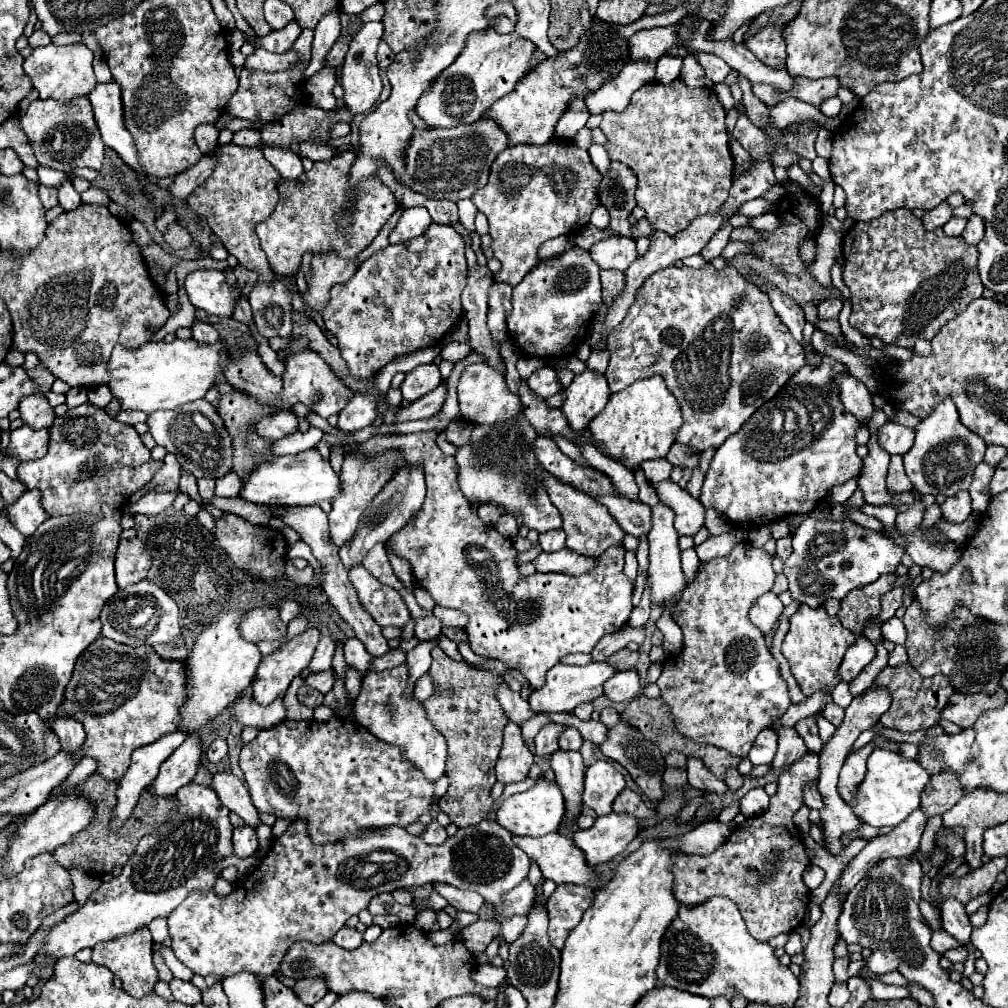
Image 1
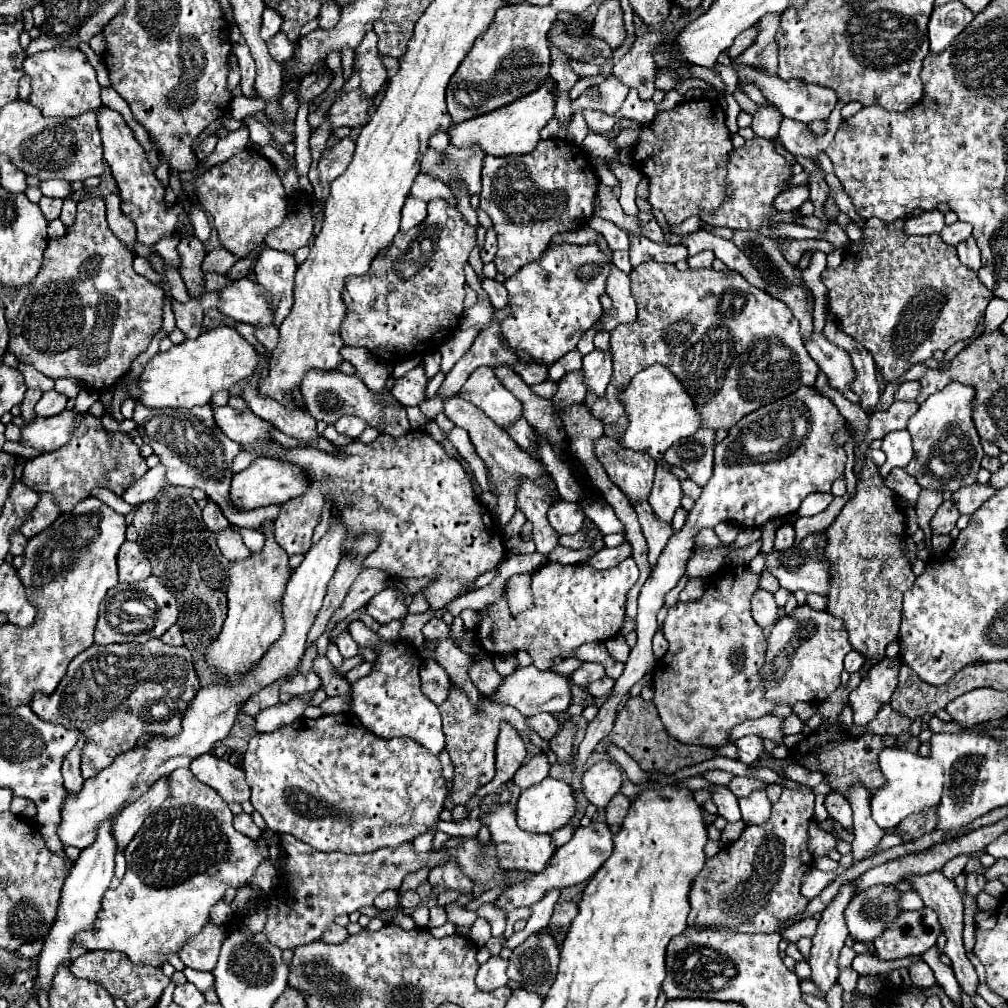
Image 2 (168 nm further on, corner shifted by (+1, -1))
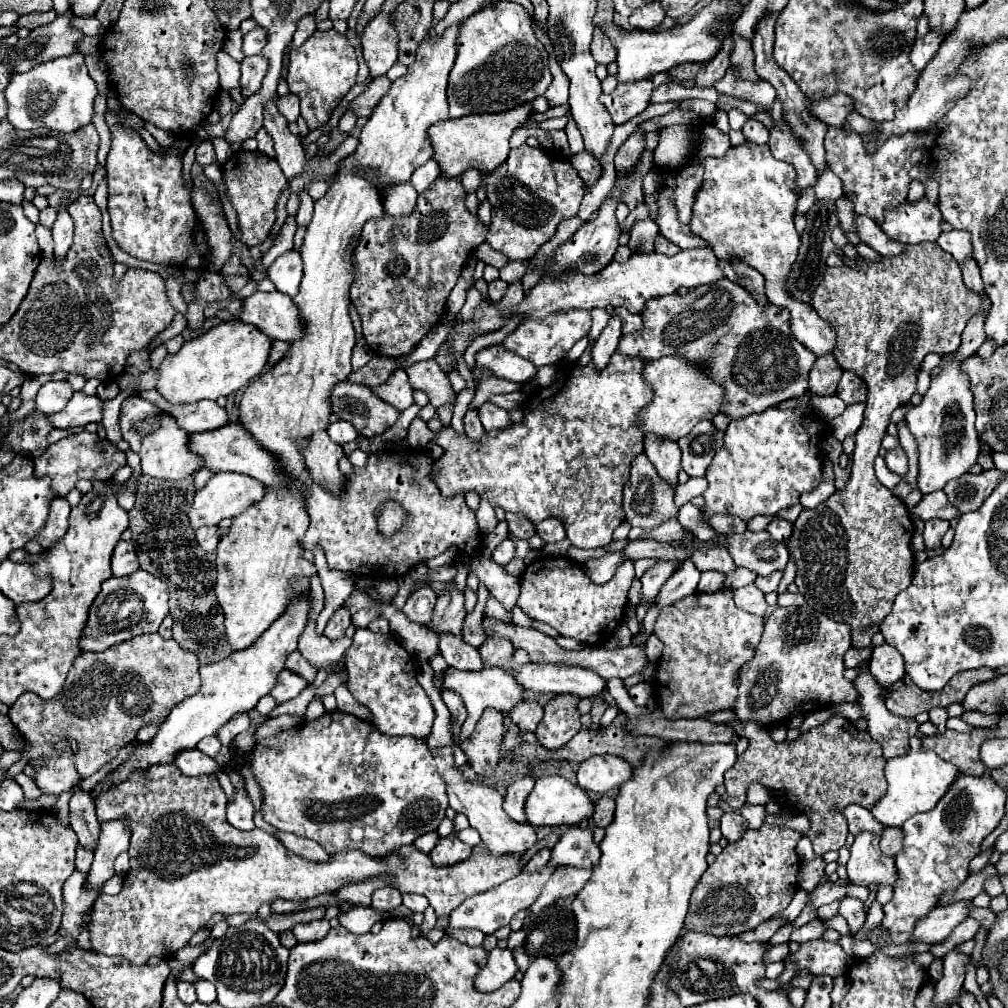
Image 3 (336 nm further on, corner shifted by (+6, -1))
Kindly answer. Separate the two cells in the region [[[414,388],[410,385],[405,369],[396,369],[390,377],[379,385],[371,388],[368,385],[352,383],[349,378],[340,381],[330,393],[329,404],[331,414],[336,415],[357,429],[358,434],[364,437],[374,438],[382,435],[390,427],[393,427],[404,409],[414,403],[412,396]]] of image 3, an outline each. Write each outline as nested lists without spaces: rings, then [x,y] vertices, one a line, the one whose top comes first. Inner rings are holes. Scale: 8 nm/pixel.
[[[396,369],[390,377],[379,385],[373,388],[373,392],[385,401],[392,405],[397,411],[402,412],[414,403],[412,396],[414,388],[410,385],[405,369]]]
[[[340,381],[330,393],[331,414],[357,429],[358,434],[374,438],[393,427],[401,412],[382,401],[368,385]]]

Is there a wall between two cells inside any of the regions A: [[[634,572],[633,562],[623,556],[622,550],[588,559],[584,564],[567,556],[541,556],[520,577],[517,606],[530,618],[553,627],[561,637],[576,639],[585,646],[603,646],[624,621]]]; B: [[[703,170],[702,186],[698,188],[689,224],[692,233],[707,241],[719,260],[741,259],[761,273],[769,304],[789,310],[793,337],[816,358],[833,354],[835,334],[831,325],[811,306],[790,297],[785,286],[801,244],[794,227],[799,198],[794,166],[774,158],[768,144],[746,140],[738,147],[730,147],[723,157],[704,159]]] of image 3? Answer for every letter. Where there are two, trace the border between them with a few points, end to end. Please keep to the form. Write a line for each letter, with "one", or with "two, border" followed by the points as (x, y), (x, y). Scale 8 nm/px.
A: two, border (626, 560), (603, 583), (595, 583), (585, 573), (581, 567), (582, 564)
B: one

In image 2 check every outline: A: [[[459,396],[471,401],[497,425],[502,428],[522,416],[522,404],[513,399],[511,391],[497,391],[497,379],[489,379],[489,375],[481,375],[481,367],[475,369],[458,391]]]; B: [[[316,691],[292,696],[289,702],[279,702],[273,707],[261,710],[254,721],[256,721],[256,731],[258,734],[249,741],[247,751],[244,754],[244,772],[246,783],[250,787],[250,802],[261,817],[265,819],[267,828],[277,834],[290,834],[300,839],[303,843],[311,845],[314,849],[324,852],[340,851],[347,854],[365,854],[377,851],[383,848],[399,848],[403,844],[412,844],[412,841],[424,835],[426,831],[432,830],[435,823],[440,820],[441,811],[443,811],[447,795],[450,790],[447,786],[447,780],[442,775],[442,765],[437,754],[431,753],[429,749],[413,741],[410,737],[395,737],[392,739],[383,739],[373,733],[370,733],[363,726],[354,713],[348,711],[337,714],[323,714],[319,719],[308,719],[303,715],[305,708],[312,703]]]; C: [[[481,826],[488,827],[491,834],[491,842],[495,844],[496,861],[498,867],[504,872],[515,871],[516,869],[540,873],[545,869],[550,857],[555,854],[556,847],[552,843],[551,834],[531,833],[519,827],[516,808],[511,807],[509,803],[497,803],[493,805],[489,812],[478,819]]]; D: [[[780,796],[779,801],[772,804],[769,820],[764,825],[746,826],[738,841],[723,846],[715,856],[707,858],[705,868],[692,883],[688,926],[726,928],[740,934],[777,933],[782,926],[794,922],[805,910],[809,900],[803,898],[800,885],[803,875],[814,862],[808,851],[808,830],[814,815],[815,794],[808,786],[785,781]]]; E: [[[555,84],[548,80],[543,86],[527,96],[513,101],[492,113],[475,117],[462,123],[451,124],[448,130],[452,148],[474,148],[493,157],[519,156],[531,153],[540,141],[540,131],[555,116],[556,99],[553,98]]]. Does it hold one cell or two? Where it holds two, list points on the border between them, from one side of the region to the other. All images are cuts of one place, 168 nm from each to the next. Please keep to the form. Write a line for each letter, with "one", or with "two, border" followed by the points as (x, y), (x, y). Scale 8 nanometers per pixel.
A: one
B: two, border (304, 716), (296, 718), (275, 730), (258, 732)
C: one
D: one
E: one

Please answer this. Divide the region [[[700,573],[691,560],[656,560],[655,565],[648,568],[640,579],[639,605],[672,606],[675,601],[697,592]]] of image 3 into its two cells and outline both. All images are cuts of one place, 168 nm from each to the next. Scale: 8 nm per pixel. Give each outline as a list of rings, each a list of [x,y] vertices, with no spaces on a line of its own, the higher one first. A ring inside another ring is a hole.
[[[658,559],[655,565],[648,568],[642,575],[640,581],[642,582],[642,590],[640,591],[640,604],[651,607],[656,604],[660,588],[665,585],[671,575],[680,567],[681,561]]]
[[[691,560],[681,562],[680,567],[674,571],[671,577],[666,580],[665,585],[660,588],[656,604],[661,608],[672,606],[675,601],[697,592],[696,586],[698,586],[700,573],[700,570],[696,568],[696,565]]]

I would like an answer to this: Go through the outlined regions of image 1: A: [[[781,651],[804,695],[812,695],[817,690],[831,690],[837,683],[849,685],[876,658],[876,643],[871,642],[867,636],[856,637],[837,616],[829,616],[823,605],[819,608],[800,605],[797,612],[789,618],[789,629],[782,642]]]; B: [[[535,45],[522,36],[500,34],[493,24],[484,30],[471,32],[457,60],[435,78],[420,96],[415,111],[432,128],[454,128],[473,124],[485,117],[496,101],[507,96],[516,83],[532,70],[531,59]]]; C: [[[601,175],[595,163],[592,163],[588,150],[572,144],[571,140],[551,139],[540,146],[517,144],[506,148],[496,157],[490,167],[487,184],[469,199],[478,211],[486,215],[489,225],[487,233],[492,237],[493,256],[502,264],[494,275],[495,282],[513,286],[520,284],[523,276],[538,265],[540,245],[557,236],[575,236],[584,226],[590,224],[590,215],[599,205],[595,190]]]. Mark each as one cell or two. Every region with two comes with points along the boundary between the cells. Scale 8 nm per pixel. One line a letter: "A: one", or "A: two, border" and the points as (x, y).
A: two, border (856, 637), (845, 650), (843, 658), (837, 667), (839, 682)
B: one
C: one

